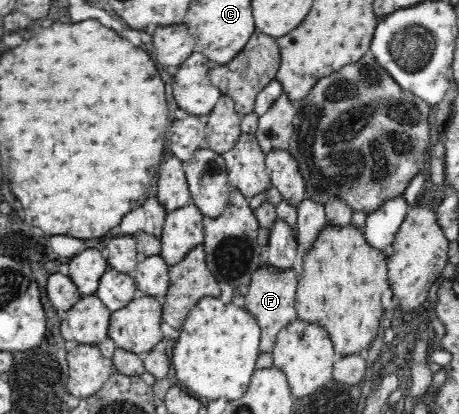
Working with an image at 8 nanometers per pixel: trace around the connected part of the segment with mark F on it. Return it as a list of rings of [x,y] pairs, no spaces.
[[[261,264],[252,275],[249,286],[244,289],[244,309],[254,316],[261,329],[260,353],[272,352],[279,331],[282,331],[287,324],[297,320],[295,298],[299,280],[297,272],[291,268],[289,270],[277,270],[268,264]]]

